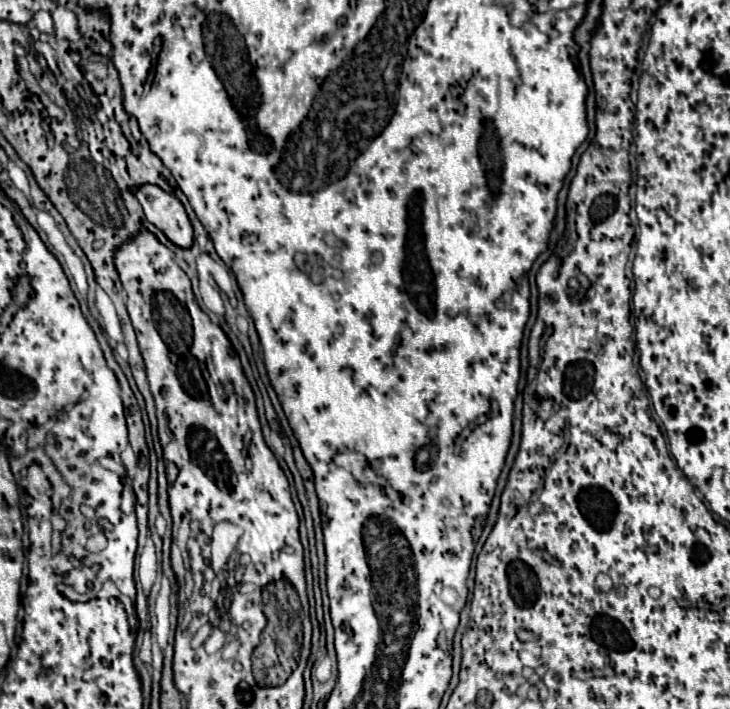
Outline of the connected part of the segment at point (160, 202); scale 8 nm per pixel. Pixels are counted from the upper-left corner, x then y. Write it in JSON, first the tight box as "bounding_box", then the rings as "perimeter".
{"bounding_box":[136,185,192,247],"perimeter":[[[142,185],[136,197],[144,207],[146,219],[154,227],[158,227],[176,247],[192,247],[192,225],[188,221],[184,205],[174,195],[162,191],[156,185]]]}

